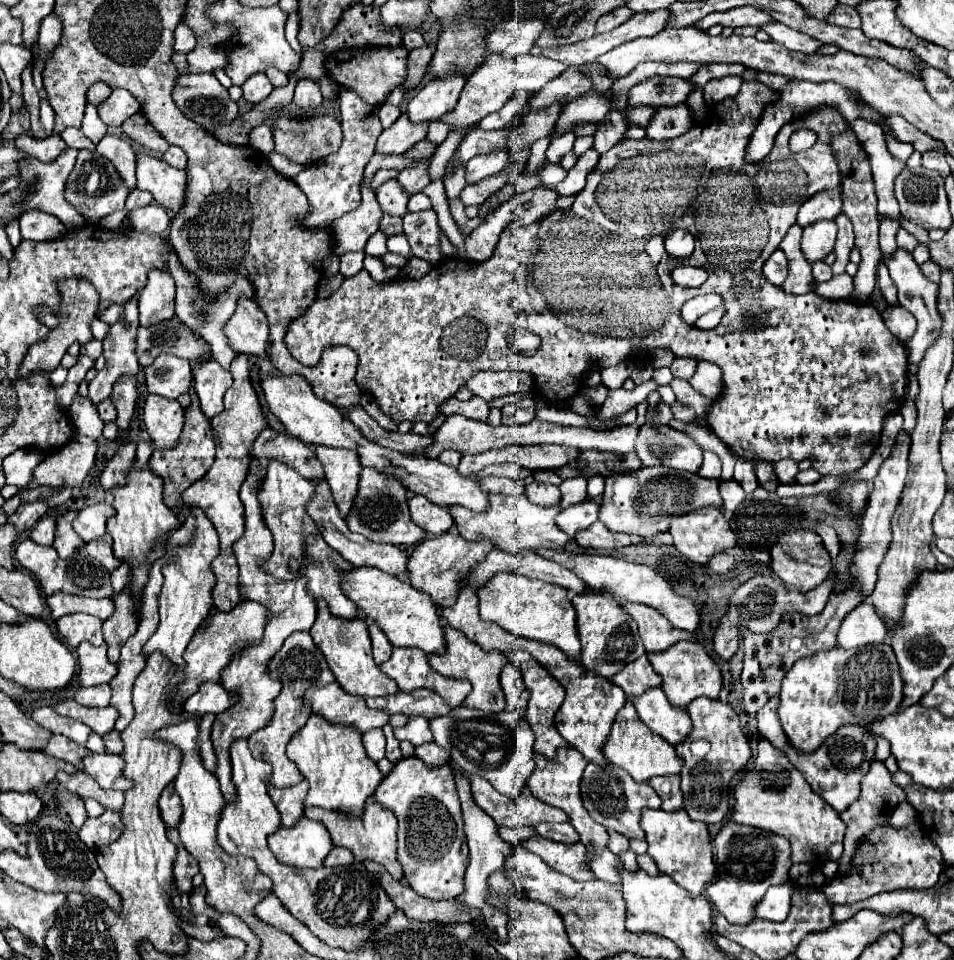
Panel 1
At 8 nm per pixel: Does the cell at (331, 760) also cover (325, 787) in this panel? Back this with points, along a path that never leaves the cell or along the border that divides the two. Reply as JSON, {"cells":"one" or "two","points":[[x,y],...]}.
{"cells":"one","points":[[326,774]]}

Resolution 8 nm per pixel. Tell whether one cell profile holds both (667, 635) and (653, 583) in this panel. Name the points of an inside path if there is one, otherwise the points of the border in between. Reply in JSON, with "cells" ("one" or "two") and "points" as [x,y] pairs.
{"cells":"two","points":[[615,599],[626,599],[630,602],[651,606],[658,610],[662,616],[665,616],[676,628],[690,632],[690,634],[695,634]]}

